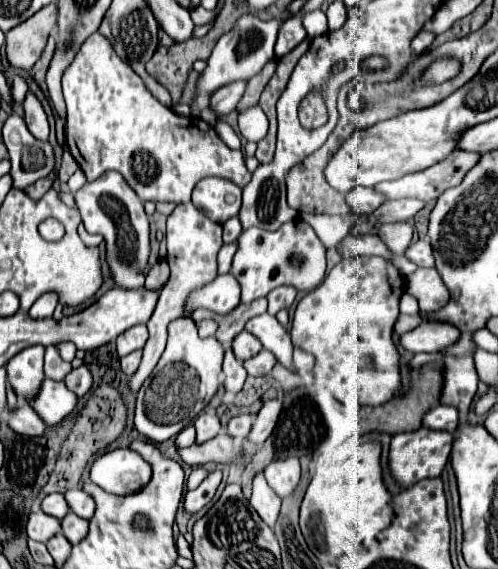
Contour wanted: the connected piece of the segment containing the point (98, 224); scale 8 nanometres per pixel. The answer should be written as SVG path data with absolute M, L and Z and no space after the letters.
M104 172L98 180L86 182L76 194L76 208L90 234L102 234L108 250L108 264L120 288L144 286L150 254L150 230L144 206L118 172Z

